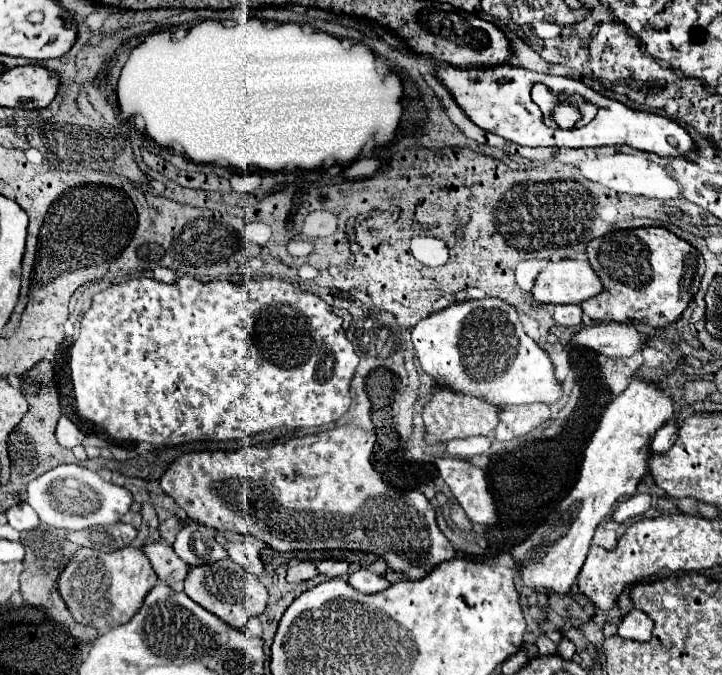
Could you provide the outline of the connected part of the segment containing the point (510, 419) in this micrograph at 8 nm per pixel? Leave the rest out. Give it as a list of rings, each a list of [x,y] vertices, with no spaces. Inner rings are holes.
[[[521,404],[521,406],[505,406],[499,410],[499,424],[495,428],[497,440],[511,440],[527,434],[535,426],[547,420],[549,416],[547,404]]]

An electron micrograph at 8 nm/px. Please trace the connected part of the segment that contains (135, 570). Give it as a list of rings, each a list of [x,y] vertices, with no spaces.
[[[127,546],[115,552],[79,548],[59,578],[59,592],[77,622],[93,626],[97,632],[107,632],[113,626],[129,622],[155,584],[157,574],[141,548]]]

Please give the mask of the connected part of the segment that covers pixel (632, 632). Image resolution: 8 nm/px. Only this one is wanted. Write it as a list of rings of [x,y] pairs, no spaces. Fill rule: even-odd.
[[[631,610],[619,626],[619,636],[637,642],[649,642],[651,632],[653,632],[653,622],[641,610]]]

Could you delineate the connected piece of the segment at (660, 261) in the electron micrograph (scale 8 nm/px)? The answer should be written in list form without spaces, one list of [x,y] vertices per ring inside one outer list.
[[[661,226],[617,230],[595,238],[587,244],[587,254],[603,282],[603,292],[581,304],[595,322],[641,322],[651,328],[665,328],[693,300],[705,272],[701,252]]]

